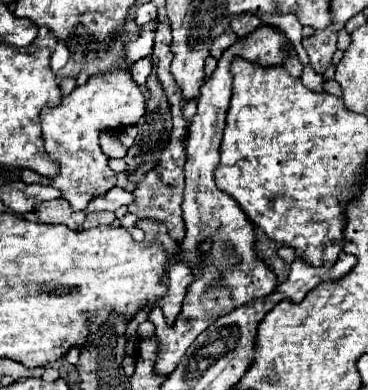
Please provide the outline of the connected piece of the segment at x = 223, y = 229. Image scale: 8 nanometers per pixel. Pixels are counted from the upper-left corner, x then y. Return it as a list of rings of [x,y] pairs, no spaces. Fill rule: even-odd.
[[[262,24],[260,28],[256,28],[256,32],[240,38],[238,42],[232,44],[232,48],[224,50],[216,70],[202,84],[200,98],[198,98],[198,112],[188,128],[190,140],[186,146],[186,166],[184,166],[186,188],[184,188],[184,202],[182,202],[186,236],[178,246],[178,254],[174,256],[176,262],[184,262],[192,268],[194,280],[188,286],[182,310],[172,326],[166,324],[162,310],[158,306],[150,308],[148,320],[154,324],[156,338],[160,342],[160,354],[156,360],[158,374],[170,374],[182,360],[188,346],[196,340],[196,336],[202,334],[220,316],[230,314],[232,310],[236,310],[246,302],[252,302],[254,298],[266,298],[278,286],[278,276],[256,254],[256,236],[250,220],[236,204],[236,200],[232,200],[232,196],[216,188],[214,170],[218,166],[218,148],[222,142],[226,110],[232,96],[232,74],[230,74],[232,58],[244,58],[260,66],[282,66],[288,56],[290,50],[284,46],[284,34],[274,26]],[[206,240],[210,240],[212,246],[208,252],[202,252],[200,244],[204,244]]]

